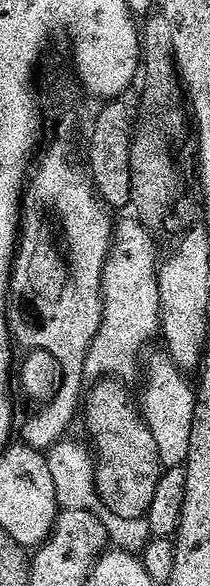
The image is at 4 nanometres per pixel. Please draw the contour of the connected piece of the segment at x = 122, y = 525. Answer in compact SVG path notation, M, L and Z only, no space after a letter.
M62 439L48 448L46 459L48 469L51 472L52 485L55 488L55 497L58 508L82 510L92 513L107 530L109 543L118 550L130 553L139 553L144 550L151 538L150 521L148 516L139 518L118 517L99 497L97 483L94 481L96 471L95 461L92 454L79 443Z

